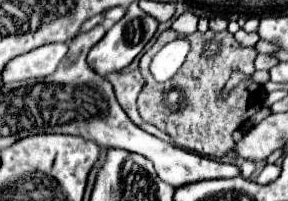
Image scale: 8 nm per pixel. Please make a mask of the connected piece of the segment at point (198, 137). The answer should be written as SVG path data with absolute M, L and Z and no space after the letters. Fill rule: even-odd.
M164 30L158 40L154 42L154 46L140 58L140 70L142 76L146 78L146 84L138 96L138 112L140 116L154 124L156 128L160 128L162 132L166 132L172 142L184 150L192 150L210 158L222 158L224 154L228 154L234 148L234 140L232 140L232 132L240 126L244 126L264 104L264 88L254 84L252 78L242 80L236 88L232 88L228 92L228 98L222 98L222 90L226 80L230 78L230 74L234 70L242 70L246 76L254 74L254 58L256 58L256 50L254 48L244 48L236 42L236 38L230 32L212 32L208 30L206 34L194 32L192 36L186 36L192 44L190 54L186 56L186 62L182 64L182 68L168 80L168 82L156 82L148 70L152 56L170 40L178 38L180 34L174 30ZM208 38L218 38L222 40L222 50L216 58L212 60L204 60L200 56L200 44Z

